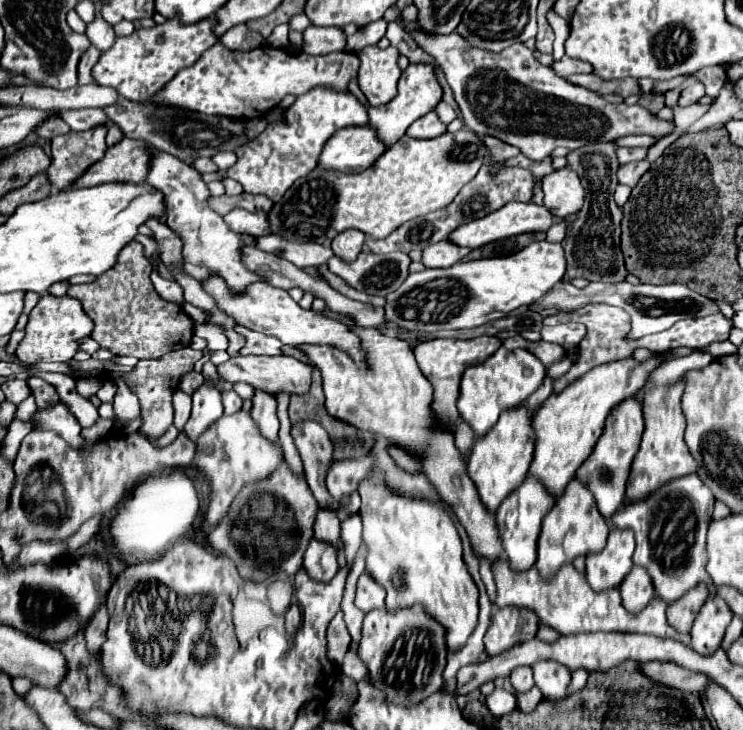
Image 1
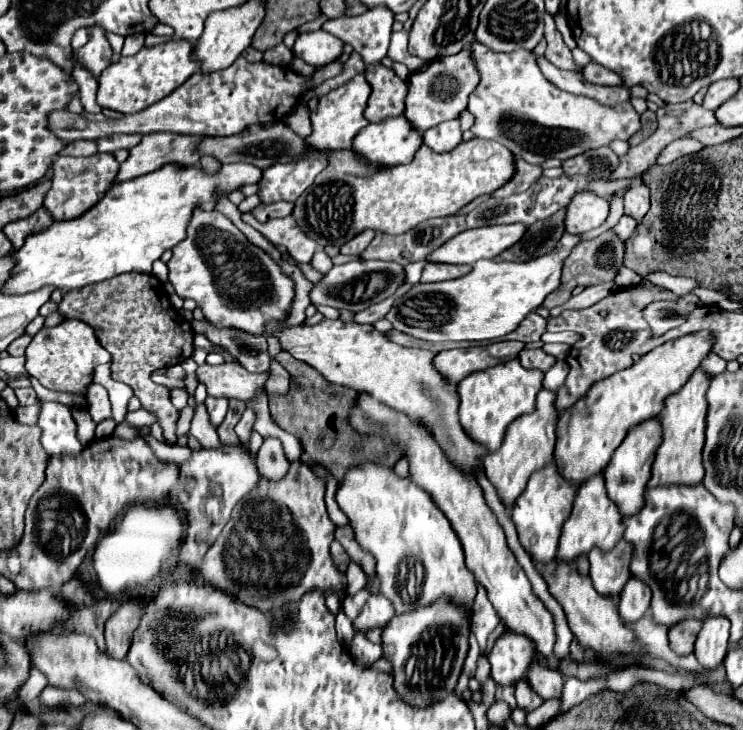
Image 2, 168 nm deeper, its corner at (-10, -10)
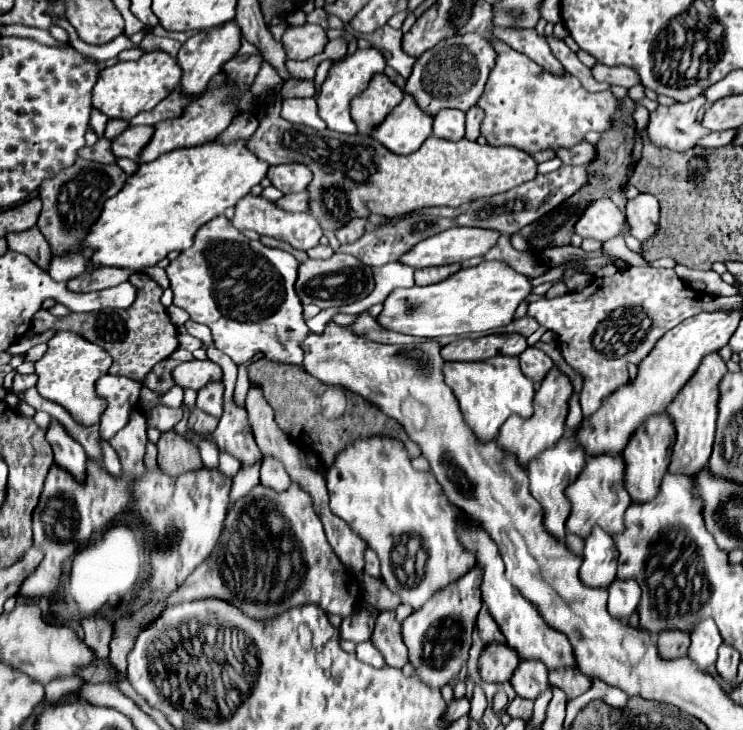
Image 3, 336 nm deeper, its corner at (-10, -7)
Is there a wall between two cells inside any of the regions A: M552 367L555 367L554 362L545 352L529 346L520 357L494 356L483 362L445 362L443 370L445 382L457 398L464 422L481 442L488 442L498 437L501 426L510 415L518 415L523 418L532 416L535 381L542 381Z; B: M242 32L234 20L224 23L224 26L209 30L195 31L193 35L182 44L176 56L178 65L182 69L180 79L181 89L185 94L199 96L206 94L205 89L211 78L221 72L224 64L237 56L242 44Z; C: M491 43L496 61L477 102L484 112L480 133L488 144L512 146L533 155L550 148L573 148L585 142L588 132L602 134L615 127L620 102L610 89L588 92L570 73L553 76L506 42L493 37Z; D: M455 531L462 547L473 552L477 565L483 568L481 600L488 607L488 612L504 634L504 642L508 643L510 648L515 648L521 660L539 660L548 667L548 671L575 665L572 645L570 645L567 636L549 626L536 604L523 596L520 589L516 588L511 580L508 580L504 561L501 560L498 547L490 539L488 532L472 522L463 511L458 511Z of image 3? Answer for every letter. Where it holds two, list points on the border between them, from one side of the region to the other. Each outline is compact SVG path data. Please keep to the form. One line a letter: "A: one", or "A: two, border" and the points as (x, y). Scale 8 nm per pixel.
A: two, border (519, 357), (520, 369), (534, 381)
B: one
C: one
D: one

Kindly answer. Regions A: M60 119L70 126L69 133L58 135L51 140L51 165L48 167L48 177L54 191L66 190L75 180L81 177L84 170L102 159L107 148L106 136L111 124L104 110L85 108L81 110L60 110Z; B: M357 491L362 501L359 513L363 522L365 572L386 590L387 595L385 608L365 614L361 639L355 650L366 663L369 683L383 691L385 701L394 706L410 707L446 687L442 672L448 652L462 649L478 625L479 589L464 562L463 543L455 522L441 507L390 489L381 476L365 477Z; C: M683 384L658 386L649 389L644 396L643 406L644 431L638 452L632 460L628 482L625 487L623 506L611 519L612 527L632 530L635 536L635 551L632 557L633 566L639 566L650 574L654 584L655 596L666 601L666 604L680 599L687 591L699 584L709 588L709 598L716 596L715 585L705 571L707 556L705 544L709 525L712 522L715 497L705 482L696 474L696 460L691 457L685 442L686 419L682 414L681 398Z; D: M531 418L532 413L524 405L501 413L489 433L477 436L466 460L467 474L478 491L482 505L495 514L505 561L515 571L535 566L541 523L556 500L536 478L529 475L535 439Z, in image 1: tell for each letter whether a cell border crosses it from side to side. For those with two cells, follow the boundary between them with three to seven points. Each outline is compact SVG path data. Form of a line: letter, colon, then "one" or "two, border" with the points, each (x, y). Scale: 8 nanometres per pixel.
A: two, border (108, 124), (98, 124), (84, 131), (71, 130)
B: two, border (384, 608), (394, 612), (398, 609), (419, 604), (443, 628), (446, 648), (449, 651)
C: two, border (695, 472), (675, 477), (667, 481), (660, 488), (653, 490), (642, 500), (623, 506)
D: two, border (528, 473), (525, 479), (501, 501), (494, 511), (495, 513)

